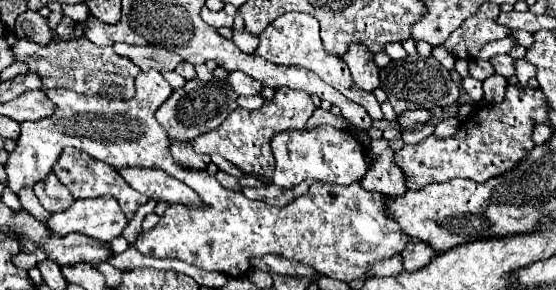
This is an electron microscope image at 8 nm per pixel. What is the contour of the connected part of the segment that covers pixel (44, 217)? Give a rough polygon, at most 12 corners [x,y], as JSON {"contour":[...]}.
{"contour":[[33,189],[19,191],[25,211],[42,223],[51,215],[43,209]]}

